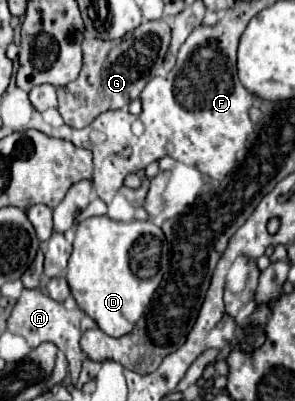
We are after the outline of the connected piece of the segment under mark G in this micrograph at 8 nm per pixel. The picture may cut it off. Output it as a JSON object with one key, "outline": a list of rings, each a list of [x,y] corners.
{"outline":[[[160,18],[160,20],[142,22],[130,34],[126,34],[126,38],[102,46],[108,48],[104,60],[96,60],[98,56],[90,56],[90,54],[84,56],[84,66],[78,78],[58,88],[58,112],[62,114],[64,122],[72,128],[84,128],[98,114],[128,106],[134,98],[140,96],[148,80],[156,76],[156,70],[158,66],[162,66],[168,46],[170,46],[170,26],[164,18]]]}

